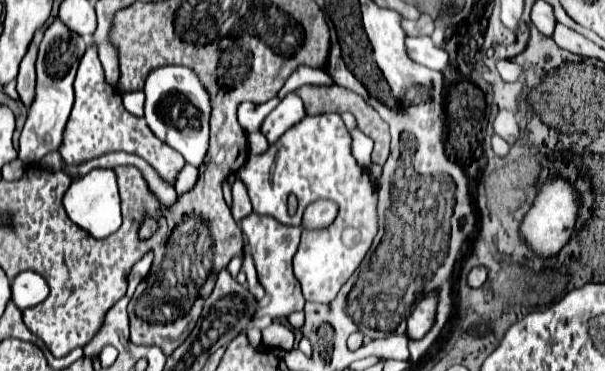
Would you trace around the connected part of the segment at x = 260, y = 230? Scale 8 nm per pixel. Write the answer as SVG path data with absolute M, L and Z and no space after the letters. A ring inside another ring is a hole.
M251 212L249 216L245 216L239 222L243 234L247 236L249 242L249 250L251 256L255 260L255 268L259 274L259 282L265 288L265 296L258 302L258 307L254 316L254 320L263 317L267 310L277 308L277 316L287 316L289 312L297 312L303 310L303 294L301 294L301 286L297 284L297 278L293 276L292 259L295 255L298 245L299 236L301 236L301 228L295 226L283 226L281 222L273 220L273 216L263 216L257 212Z

